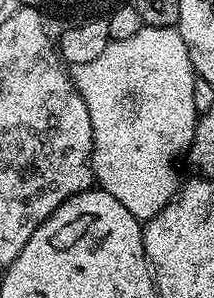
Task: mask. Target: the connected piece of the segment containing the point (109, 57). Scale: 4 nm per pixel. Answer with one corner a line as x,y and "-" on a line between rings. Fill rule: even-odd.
145,27
131,39
109,41
98,59
75,66
71,74
76,90
86,103
86,111
90,111
92,172
99,188
114,195
140,222
149,221
180,189
182,176
176,164
187,154
196,130
194,83
197,75
179,28

